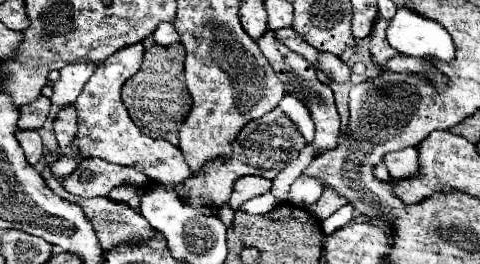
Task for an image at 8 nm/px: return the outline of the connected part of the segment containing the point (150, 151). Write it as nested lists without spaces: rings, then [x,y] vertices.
[[[143,44],[127,46],[119,52],[115,52],[107,62],[99,64],[91,80],[85,84],[83,92],[79,94],[75,108],[79,114],[79,132],[77,132],[77,148],[81,158],[103,158],[105,162],[115,162],[123,166],[133,166],[135,170],[141,170],[151,180],[165,184],[165,186],[179,186],[191,176],[191,170],[187,168],[187,162],[183,160],[183,154],[179,148],[169,144],[167,140],[159,138],[153,140],[149,136],[143,136],[141,130],[133,124],[133,120],[127,114],[127,108],[121,102],[121,86],[141,68],[145,48]]]

